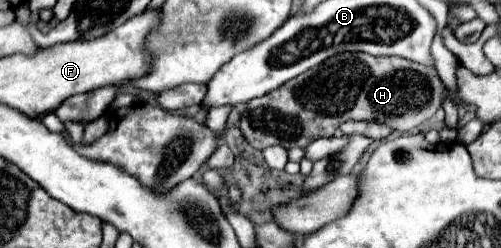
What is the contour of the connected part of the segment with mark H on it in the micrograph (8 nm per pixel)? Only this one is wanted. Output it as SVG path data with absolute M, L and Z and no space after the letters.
M340 53L338 57L330 57L330 61L324 61L322 65L308 69L306 73L302 73L302 77L296 77L294 81L286 81L278 97L276 97L276 91L264 97L258 97L254 101L254 107L248 107L242 113L240 131L244 139L256 149L266 149L272 145L282 145L286 149L304 147L308 145L308 141L314 141L318 137L332 137L334 131L340 127L340 123L350 119L382 121L398 131L410 131L436 113L436 109L442 103L442 93L444 93L444 85L440 77L434 73L434 69L426 69L426 65L418 65L402 57Z

